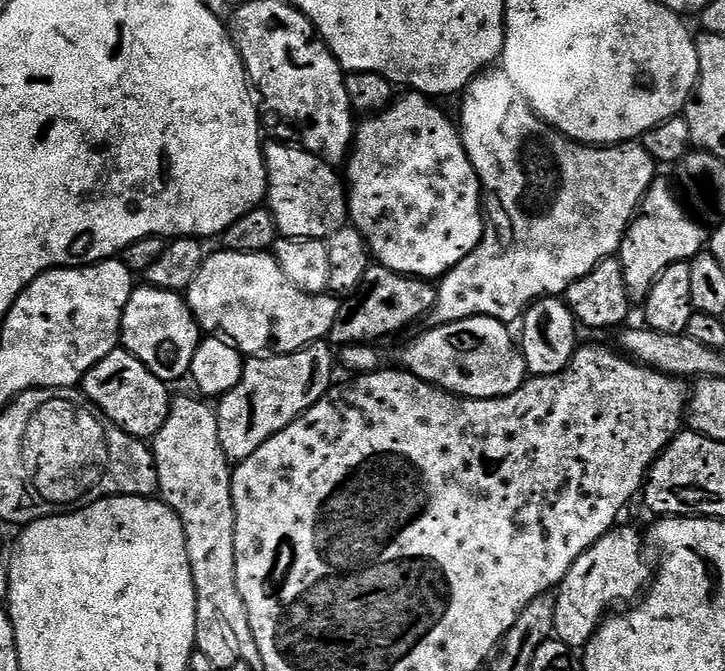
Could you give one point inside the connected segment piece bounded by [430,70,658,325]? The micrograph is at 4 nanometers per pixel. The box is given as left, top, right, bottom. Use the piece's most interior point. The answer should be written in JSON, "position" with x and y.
{"position":[553,208]}

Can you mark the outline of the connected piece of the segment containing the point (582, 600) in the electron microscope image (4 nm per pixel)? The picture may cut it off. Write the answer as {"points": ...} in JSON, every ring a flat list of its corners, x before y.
{"points":[[613,527,612,531,594,542,590,550,577,558,555,593,555,639,566,642,566,646,574,650,583,649,610,610,620,606,615,604,620,604,623,600,635,601,653,579,653,565,648,565,648,560,644,557,645,537,643,540,634,529,620,527]]}

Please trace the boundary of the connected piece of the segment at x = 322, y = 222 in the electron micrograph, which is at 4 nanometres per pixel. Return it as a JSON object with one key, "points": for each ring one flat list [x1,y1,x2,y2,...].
{"points":[[287,142,265,143,264,166,268,171,266,207,280,236,327,241,332,233,349,223,346,188,336,181,327,160]]}

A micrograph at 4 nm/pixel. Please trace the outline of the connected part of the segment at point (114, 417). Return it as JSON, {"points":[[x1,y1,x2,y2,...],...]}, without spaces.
{"points":[[117,350,106,354,85,374,82,381,83,395,88,397,105,420,114,422,127,435,137,438,155,437,168,417,169,385,159,380,147,366,129,352]]}

